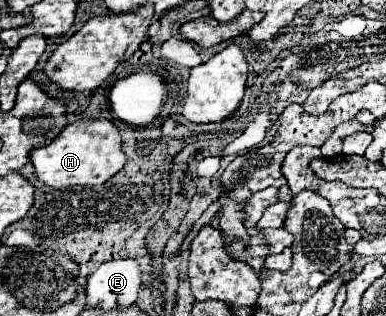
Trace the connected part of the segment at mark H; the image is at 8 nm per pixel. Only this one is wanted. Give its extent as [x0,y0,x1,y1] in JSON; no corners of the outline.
[31,119,127,189]

